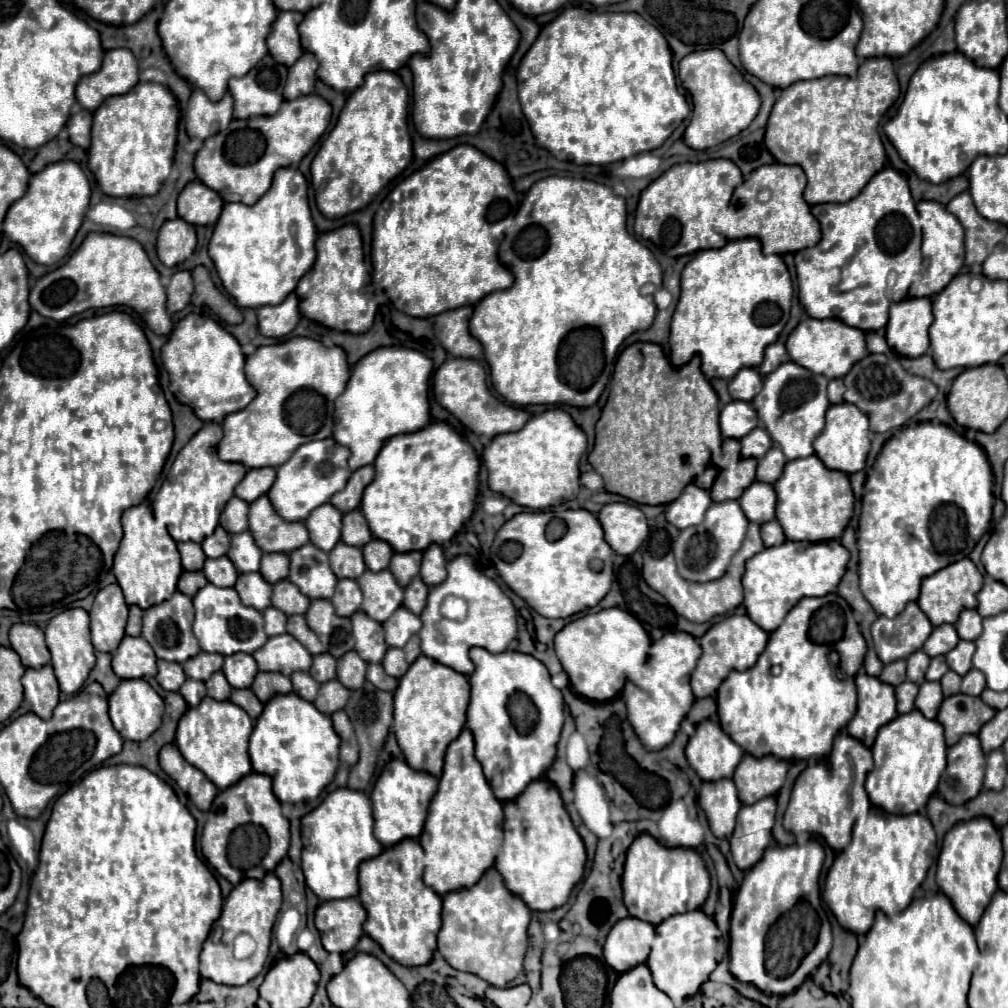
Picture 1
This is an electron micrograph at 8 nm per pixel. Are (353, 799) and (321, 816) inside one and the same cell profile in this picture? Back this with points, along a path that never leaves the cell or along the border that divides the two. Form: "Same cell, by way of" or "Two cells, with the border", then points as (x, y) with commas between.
Same cell, by way of (348, 796), (335, 811)

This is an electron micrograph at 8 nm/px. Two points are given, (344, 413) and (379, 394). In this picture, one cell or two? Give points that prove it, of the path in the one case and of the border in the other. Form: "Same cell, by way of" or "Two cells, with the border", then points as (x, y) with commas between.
Same cell, by way of (360, 405)

